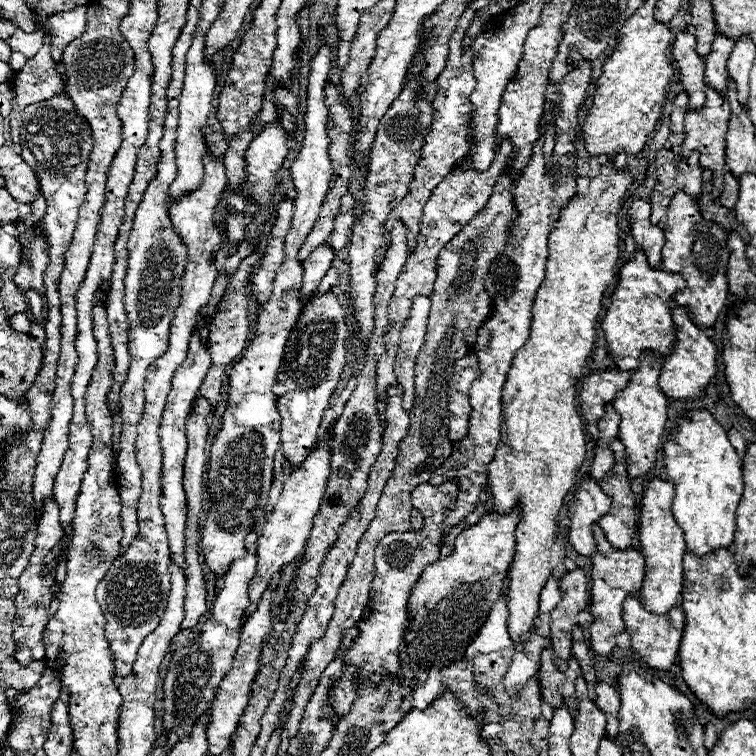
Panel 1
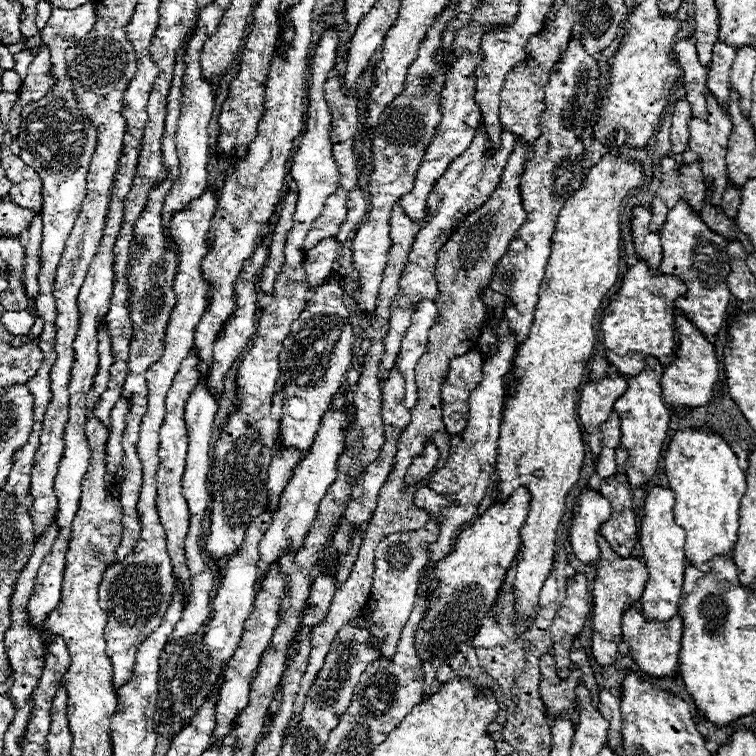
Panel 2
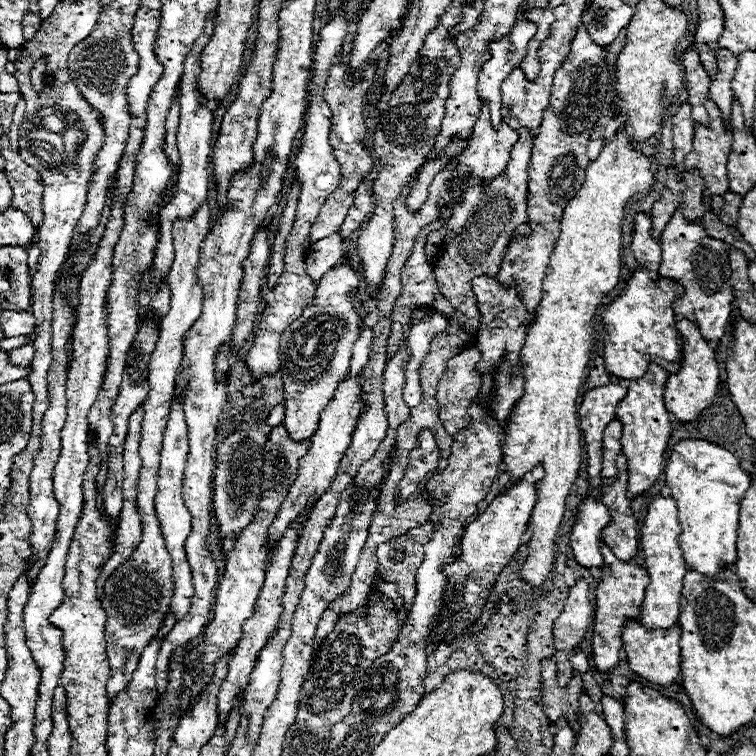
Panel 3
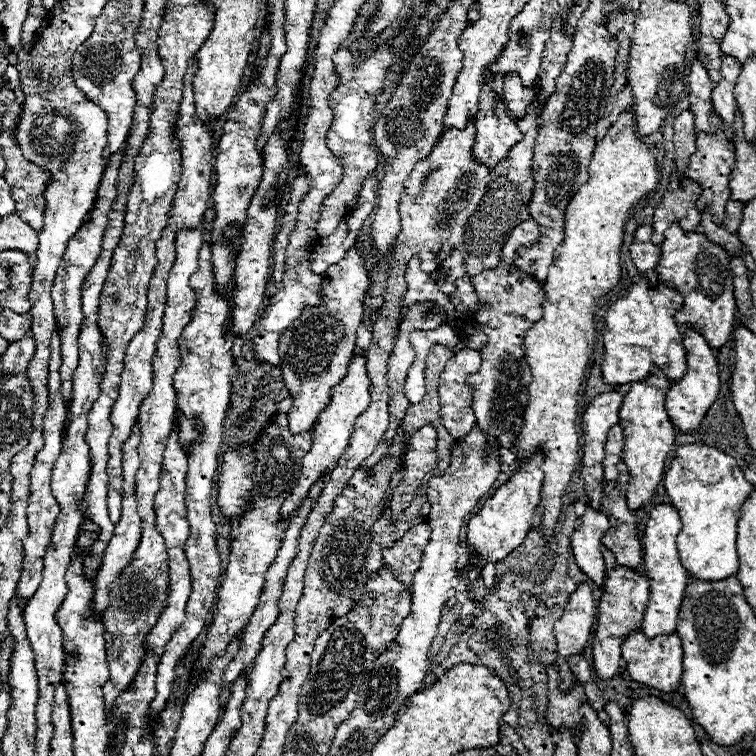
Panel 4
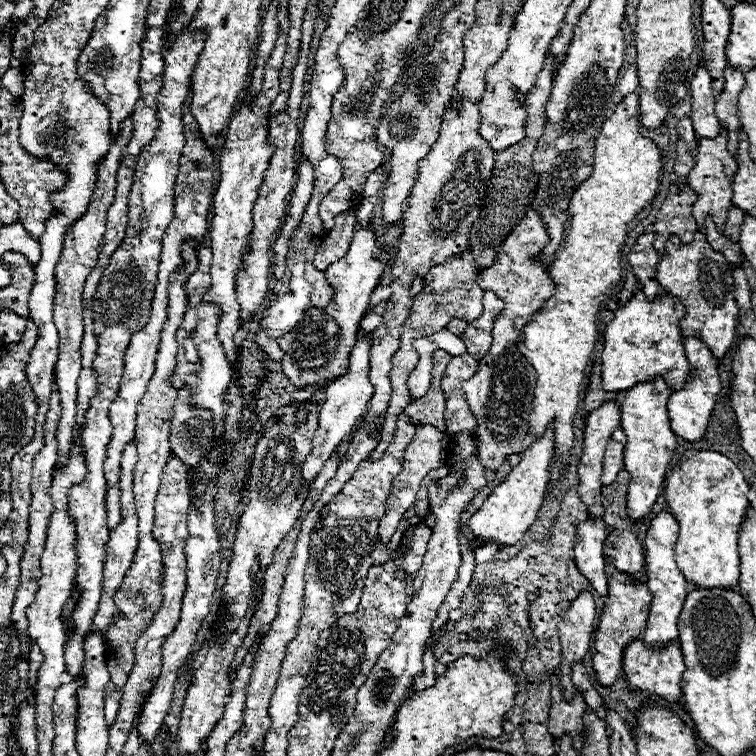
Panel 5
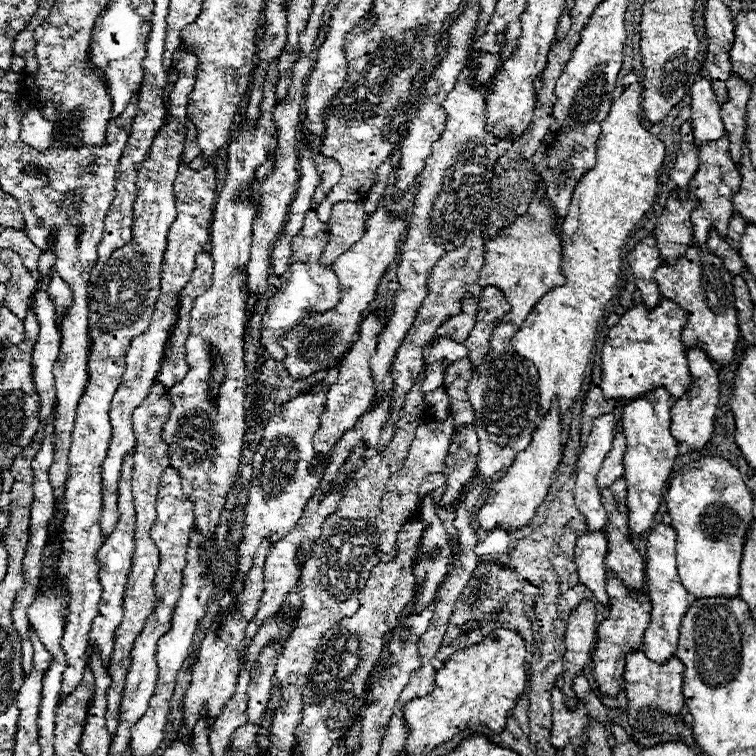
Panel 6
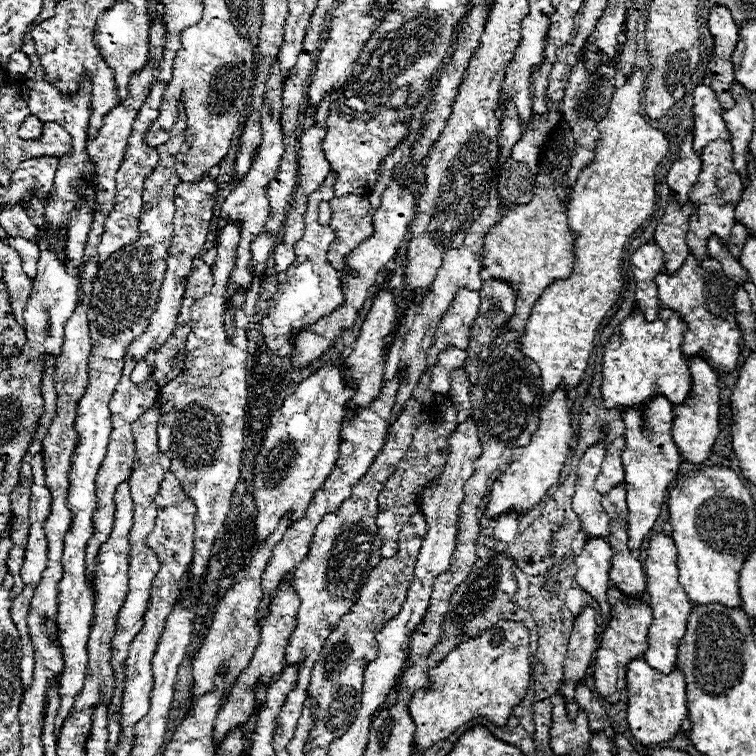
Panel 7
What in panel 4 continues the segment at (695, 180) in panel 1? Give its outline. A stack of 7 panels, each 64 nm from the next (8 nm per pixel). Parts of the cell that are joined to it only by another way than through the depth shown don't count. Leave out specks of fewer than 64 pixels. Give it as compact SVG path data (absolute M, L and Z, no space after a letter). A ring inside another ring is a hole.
M670 176L668 190L654 212L654 234L652 244L660 246L664 242L664 232L676 222L684 232L694 232L700 224L700 214L696 210L696 200L700 198L700 186L686 176Z

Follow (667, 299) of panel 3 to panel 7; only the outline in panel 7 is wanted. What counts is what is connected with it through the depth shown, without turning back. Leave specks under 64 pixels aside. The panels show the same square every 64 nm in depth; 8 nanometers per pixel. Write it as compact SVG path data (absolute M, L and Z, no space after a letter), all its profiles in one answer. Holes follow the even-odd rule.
M662 308L658 320L646 322L642 312L632 312L612 334L604 350L602 364L602 404L606 408L642 408L646 400L654 396L666 396L674 406L684 404L692 388L692 378L688 372L688 360L682 356L686 324L682 318Z

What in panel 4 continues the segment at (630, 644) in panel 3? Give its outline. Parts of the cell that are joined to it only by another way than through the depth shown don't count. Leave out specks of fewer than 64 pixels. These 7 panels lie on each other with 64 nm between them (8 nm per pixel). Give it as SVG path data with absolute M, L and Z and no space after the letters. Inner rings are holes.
M632 632L622 644L622 660L626 662L626 670L632 682L646 684L648 688L654 688L666 694L676 692L680 686L680 676L684 668L682 668L682 644L678 634L656 636L654 640L648 640L642 632Z

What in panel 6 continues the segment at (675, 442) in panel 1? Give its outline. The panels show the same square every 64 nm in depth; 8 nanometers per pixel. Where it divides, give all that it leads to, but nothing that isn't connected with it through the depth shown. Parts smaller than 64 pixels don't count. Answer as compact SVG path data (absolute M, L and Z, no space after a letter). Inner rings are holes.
M702 456L696 468L678 472L666 492L666 504L676 528L678 576L686 592L694 598L738 596L738 570L742 562L748 528L754 522L752 494L742 474L724 458Z

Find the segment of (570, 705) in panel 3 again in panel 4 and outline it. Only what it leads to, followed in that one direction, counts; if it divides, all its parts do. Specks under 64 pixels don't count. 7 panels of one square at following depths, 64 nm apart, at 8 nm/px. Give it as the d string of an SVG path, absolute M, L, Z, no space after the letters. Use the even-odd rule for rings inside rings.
M548 666L548 708L546 708L546 722L552 730L566 726L574 730L578 726L580 714L578 708L584 704L584 688L582 684L574 684L572 690L564 696L558 688L558 672L554 666Z

